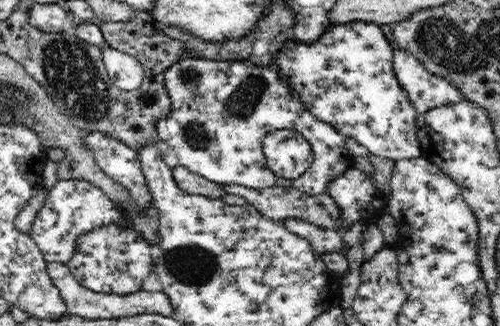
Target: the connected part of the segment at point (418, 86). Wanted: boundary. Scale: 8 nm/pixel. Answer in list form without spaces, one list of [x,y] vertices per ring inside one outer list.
[[[400,48],[395,50],[392,67],[398,82],[419,114],[435,107],[467,101],[459,89],[445,78],[431,74],[412,53]]]

